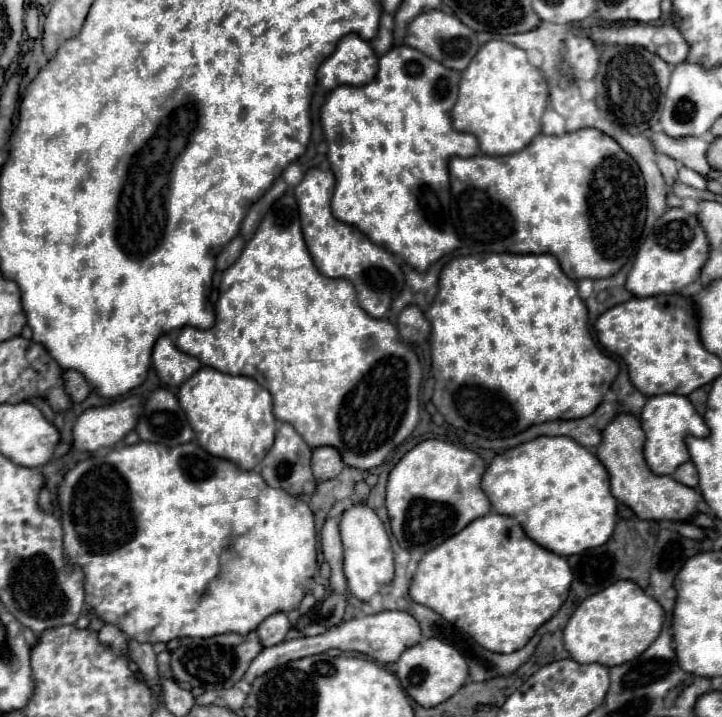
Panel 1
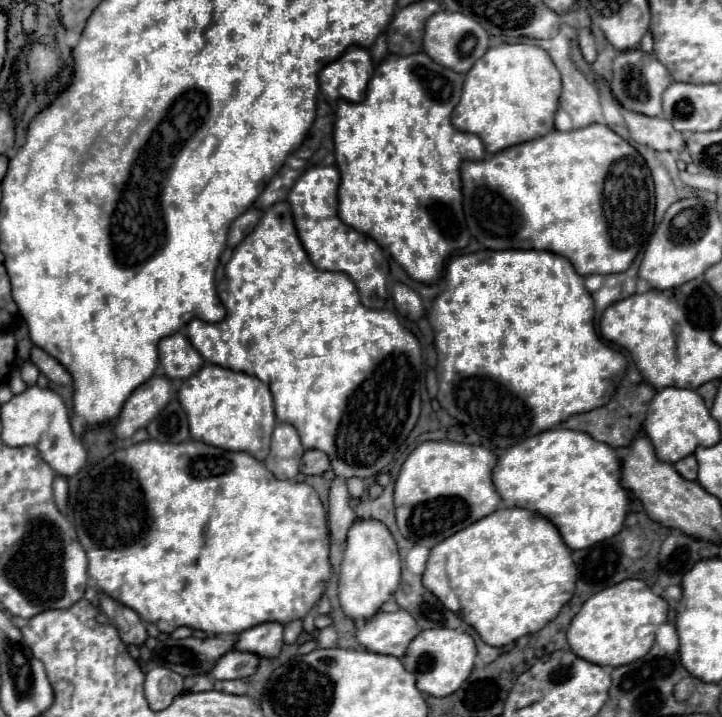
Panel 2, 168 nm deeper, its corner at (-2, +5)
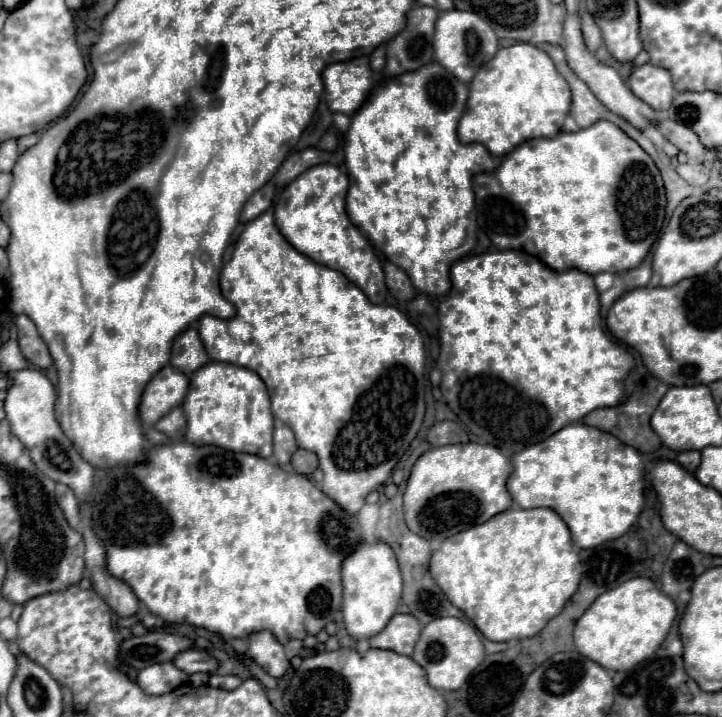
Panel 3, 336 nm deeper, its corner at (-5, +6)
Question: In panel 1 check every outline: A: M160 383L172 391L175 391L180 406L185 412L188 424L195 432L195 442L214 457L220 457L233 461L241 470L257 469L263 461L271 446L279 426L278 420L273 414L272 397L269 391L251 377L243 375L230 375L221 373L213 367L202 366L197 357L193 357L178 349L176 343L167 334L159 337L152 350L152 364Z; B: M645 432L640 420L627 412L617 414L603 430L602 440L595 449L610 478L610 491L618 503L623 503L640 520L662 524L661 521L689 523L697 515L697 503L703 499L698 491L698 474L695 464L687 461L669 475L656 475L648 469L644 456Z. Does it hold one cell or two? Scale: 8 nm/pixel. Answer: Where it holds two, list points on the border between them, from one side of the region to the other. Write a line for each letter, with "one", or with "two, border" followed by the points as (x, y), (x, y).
A: two, border (201, 365), (188, 377), (174, 390)
B: two, border (671, 476), (683, 484), (697, 488)

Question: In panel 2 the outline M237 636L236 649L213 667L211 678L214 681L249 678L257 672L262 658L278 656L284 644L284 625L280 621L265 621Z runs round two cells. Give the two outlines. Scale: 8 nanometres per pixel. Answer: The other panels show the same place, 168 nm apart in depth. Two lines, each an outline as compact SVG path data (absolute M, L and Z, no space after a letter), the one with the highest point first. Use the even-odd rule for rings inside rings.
M265 621L237 635L236 650L251 652L261 658L273 658L281 653L284 644L284 625L280 621Z
M233 649L228 652L220 663L213 667L211 678L218 680L239 680L253 676L257 672L257 666L262 658L251 652L242 652Z

